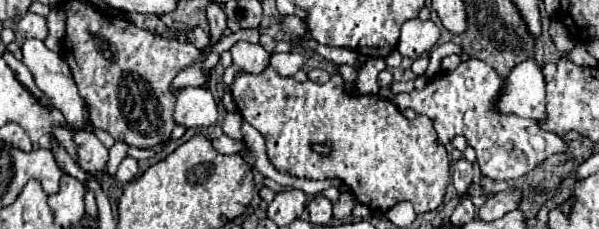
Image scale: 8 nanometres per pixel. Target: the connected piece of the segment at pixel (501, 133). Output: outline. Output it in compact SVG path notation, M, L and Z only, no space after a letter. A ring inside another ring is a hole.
M468 59L462 61L454 71L440 71L438 75L434 75L424 89L398 93L392 101L398 109L410 107L420 115L430 117L436 127L438 141L444 145L450 143L456 135L466 137L468 145L478 155L482 175L508 181L522 177L524 173L540 165L546 157L562 153L568 147L558 135L544 131L536 119L522 119L518 115L498 111L502 87L504 81L490 65L478 59Z

